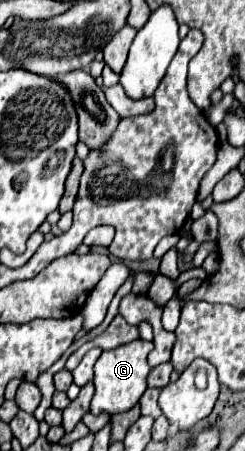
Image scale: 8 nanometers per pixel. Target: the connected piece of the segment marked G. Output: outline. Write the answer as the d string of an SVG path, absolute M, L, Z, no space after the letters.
M137 338L133 342L127 342L125 346L117 346L115 350L107 350L99 356L95 362L95 396L91 400L91 412L107 412L107 414L119 414L133 408L143 392L147 390L147 374L151 366L147 364L147 354L153 348L153 342L147 342L143 338Z

